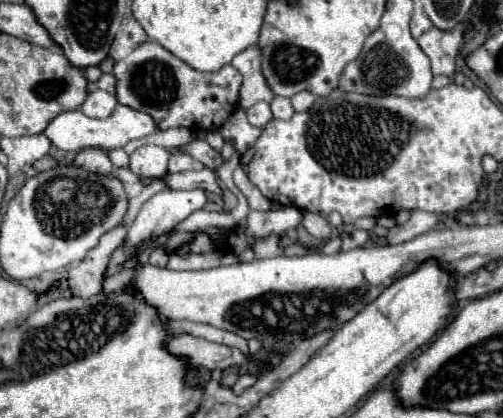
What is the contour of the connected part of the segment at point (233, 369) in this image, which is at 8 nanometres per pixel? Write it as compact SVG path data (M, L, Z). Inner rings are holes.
M231 365L231 367L227 367L227 369L221 371L221 385L223 387L231 389L237 379L239 379L239 367L237 365Z

